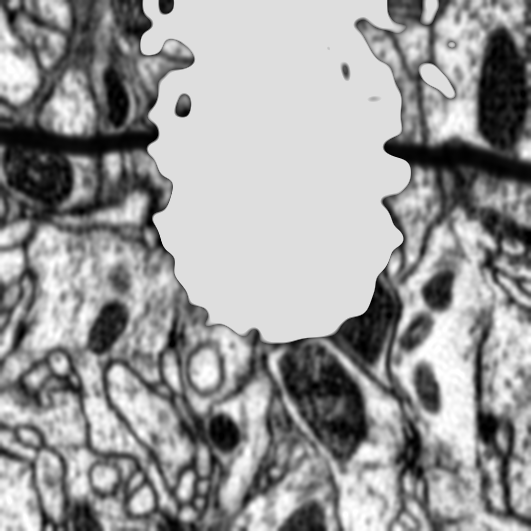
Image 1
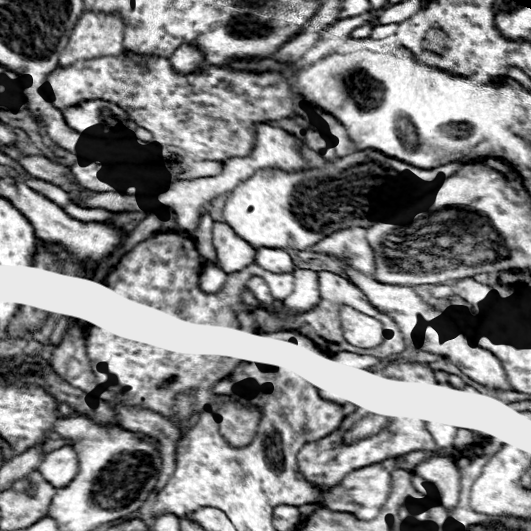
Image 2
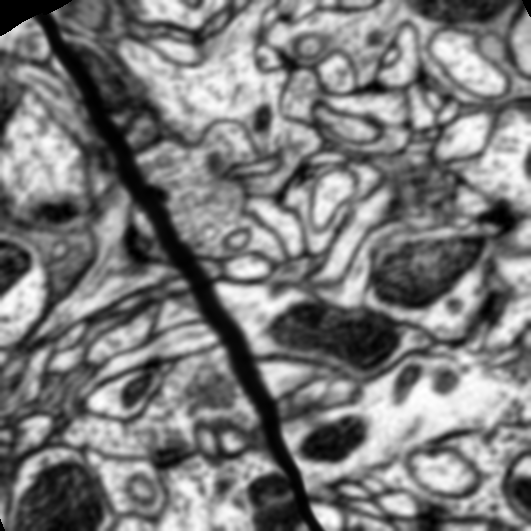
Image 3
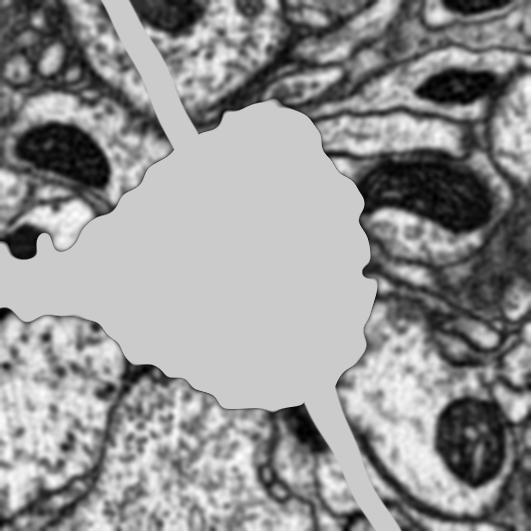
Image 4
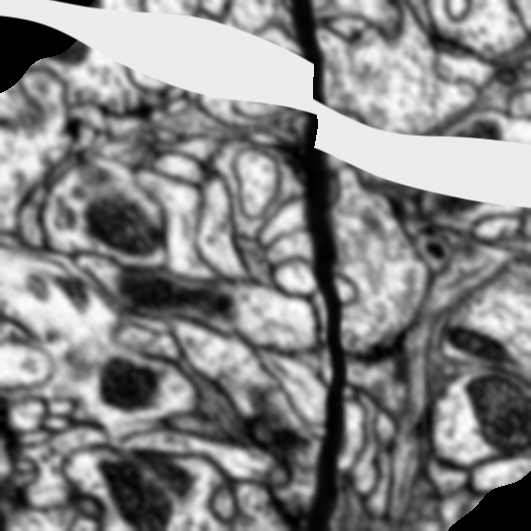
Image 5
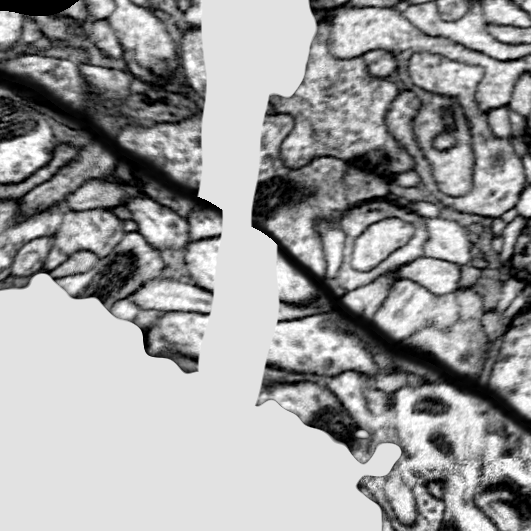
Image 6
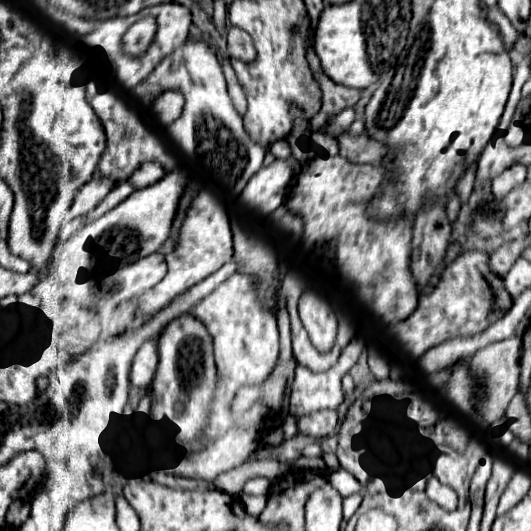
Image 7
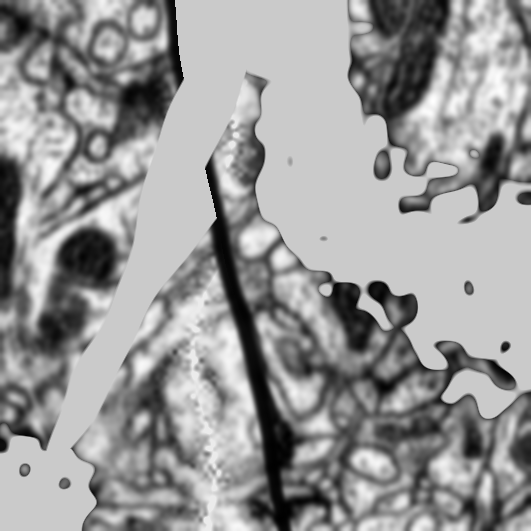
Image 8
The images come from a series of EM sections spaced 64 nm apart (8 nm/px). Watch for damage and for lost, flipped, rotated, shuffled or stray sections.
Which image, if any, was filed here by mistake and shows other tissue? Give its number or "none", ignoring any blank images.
4

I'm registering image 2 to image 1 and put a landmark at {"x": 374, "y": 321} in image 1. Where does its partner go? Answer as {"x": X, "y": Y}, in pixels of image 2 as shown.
{"x": 370, "y": 183}

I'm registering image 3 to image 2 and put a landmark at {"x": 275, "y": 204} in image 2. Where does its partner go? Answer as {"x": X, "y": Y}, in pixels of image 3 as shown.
{"x": 251, "y": 327}

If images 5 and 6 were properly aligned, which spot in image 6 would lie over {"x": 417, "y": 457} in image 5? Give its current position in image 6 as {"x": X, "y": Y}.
{"x": 18, "y": 205}

